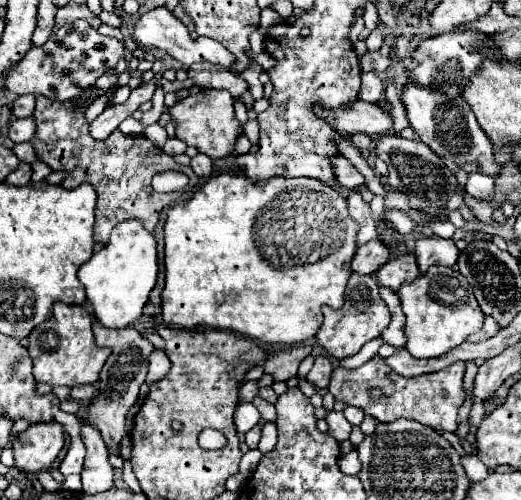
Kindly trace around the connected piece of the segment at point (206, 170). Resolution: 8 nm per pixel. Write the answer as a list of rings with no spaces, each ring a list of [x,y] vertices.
[[[198,153],[196,157],[192,157],[192,163],[190,167],[194,169],[194,173],[198,177],[210,177],[212,175],[212,159],[204,153]]]

